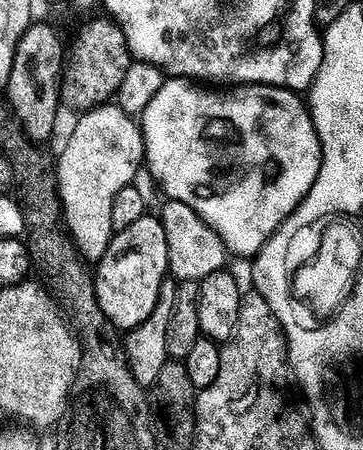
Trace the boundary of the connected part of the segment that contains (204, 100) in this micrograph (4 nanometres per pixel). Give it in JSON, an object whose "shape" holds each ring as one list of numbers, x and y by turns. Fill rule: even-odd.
{"shape":[[188,79,165,80,161,90,154,95,154,99,142,114,142,128,147,168,152,168,158,184,164,188,164,197,181,201,190,208,196,209,196,213,205,223,213,227,223,238,228,249,240,257,255,258,264,244,272,238,273,233,279,229,285,219,288,218,300,206,304,196,312,190,314,183,320,174,320,136,316,134,316,124,312,122,311,112,299,101,297,94,291,89,274,85,237,85,228,87,225,93,211,93,211,88,201,87]]}

